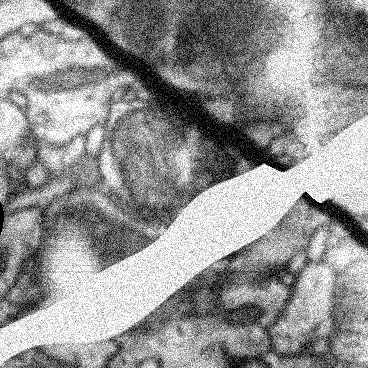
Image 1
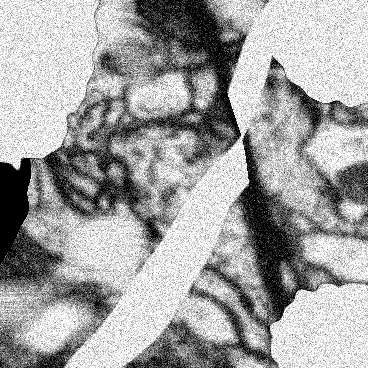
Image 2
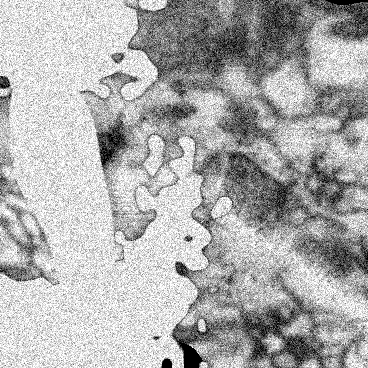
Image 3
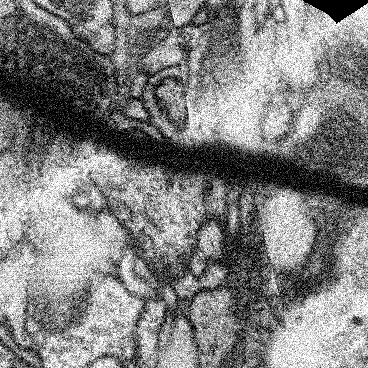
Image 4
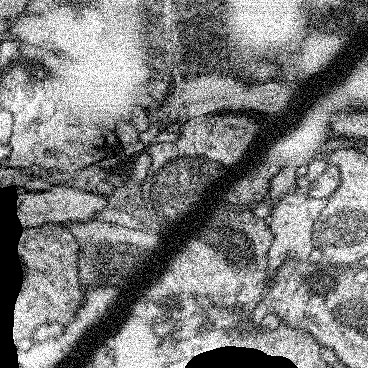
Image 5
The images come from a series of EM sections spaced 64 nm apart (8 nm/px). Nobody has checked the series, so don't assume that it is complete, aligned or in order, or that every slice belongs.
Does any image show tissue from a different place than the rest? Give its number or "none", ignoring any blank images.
none

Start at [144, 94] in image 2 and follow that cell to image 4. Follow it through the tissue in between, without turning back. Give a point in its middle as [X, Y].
[49, 222]

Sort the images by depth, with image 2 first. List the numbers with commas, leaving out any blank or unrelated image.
2, 3, 5, 1, 4

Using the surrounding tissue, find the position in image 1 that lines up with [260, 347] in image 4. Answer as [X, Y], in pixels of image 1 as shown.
[355, 63]

